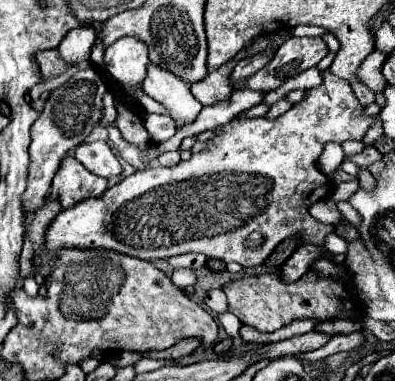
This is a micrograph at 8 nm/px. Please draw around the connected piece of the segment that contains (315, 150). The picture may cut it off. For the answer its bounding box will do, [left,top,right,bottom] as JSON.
[33,70,377,268]

